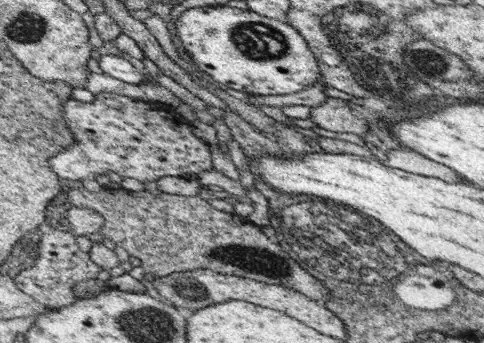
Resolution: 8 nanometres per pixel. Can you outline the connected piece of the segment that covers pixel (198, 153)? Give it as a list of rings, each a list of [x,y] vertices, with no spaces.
[[[102,92],[93,96],[95,99],[90,103],[68,98],[62,104],[64,121],[72,132],[74,142],[64,152],[56,154],[49,160],[51,169],[60,179],[93,180],[99,174],[108,175],[112,171],[123,178],[133,178],[145,182],[146,180],[158,181],[162,177],[193,178],[201,172],[210,171],[213,168],[213,158],[209,146],[192,132],[191,124],[181,117],[174,106],[159,102],[146,102],[146,100],[134,100],[130,96],[114,94],[114,92]]]

